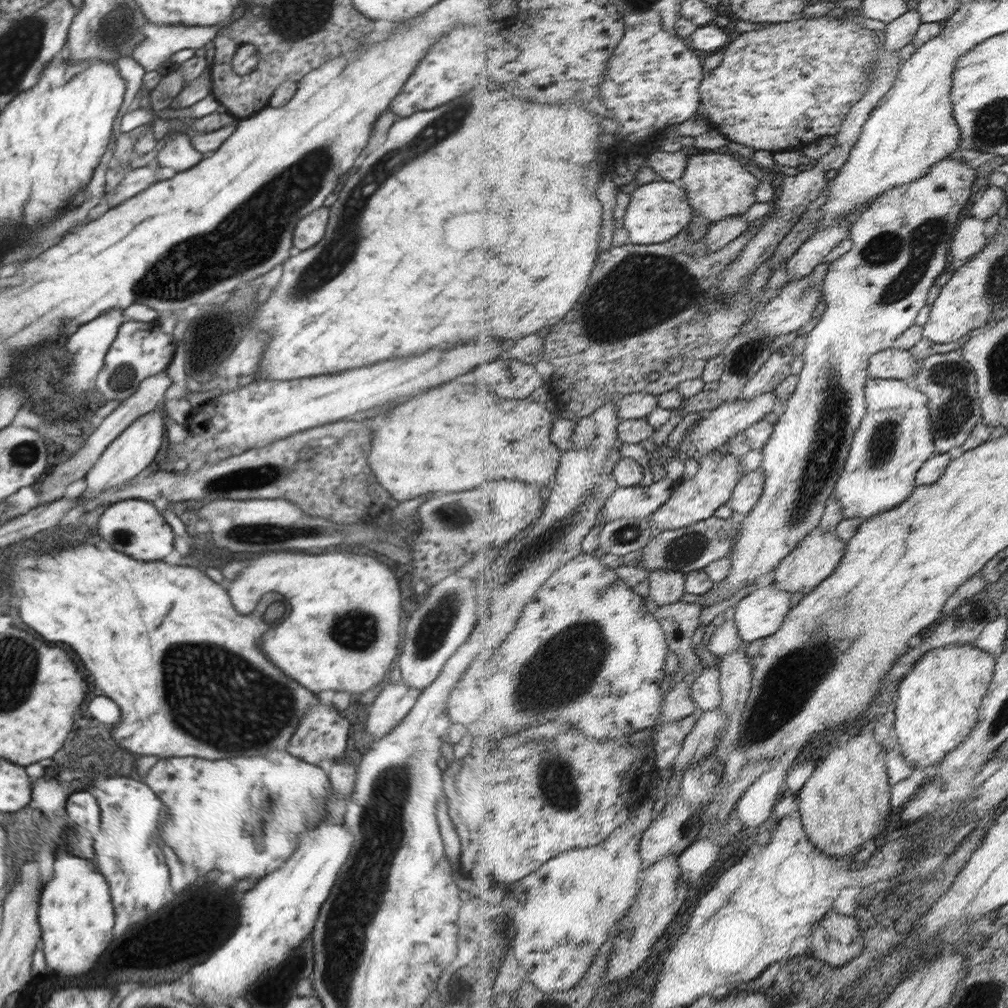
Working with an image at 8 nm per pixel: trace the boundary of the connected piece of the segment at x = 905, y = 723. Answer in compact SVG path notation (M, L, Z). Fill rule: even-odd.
M948 645L932 649L915 664L898 690L897 729L906 759L915 769L932 771L950 751L968 738L978 723L978 707L985 698L995 671L994 657L972 645Z

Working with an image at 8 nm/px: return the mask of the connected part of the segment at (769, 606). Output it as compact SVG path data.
M773 582L766 586L759 585L758 589L737 604L738 629L740 629L744 640L753 643L758 639L778 633L788 616L793 612L792 602L794 602L794 593L778 587L778 583Z

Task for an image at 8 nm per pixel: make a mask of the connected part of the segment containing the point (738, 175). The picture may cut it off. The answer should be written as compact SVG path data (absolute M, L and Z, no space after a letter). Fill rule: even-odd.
M703 150L691 157L687 172L682 179L690 193L690 202L695 211L702 211L710 224L730 215L746 214L758 200L758 189L762 181L730 151Z

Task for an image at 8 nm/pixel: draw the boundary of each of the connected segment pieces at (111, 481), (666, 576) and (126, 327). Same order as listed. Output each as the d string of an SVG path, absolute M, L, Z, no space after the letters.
M156 408L134 420L104 449L96 464L85 474L84 480L87 488L83 492L84 497L94 497L102 491L126 486L132 478L138 476L144 468L152 464L160 446L162 446L167 422L165 412L160 408Z
M656 569L651 573L651 594L659 606L676 603L687 593L687 574L670 569Z
M127 319L119 327L116 339L104 358L104 365L96 375L96 389L108 400L120 402L134 395L140 382L147 376L156 375L168 368L175 354L175 342L173 335L162 332L159 320L136 322Z

